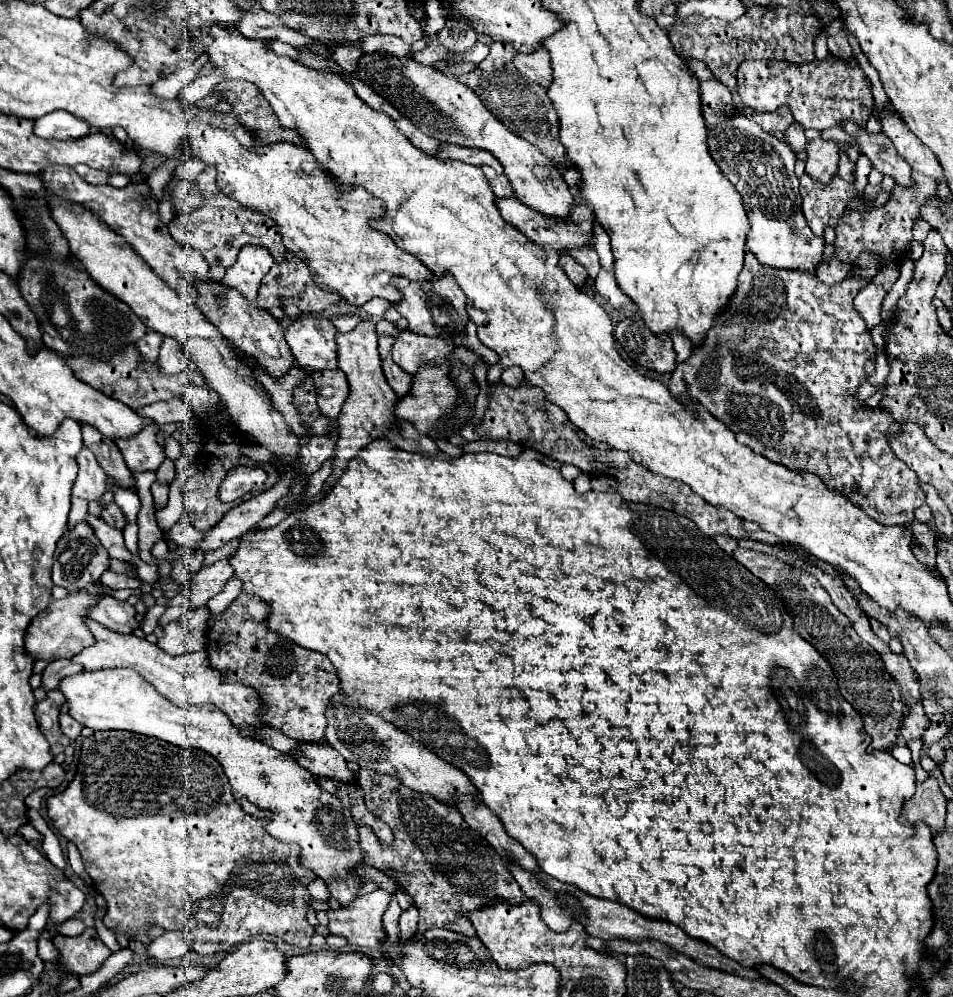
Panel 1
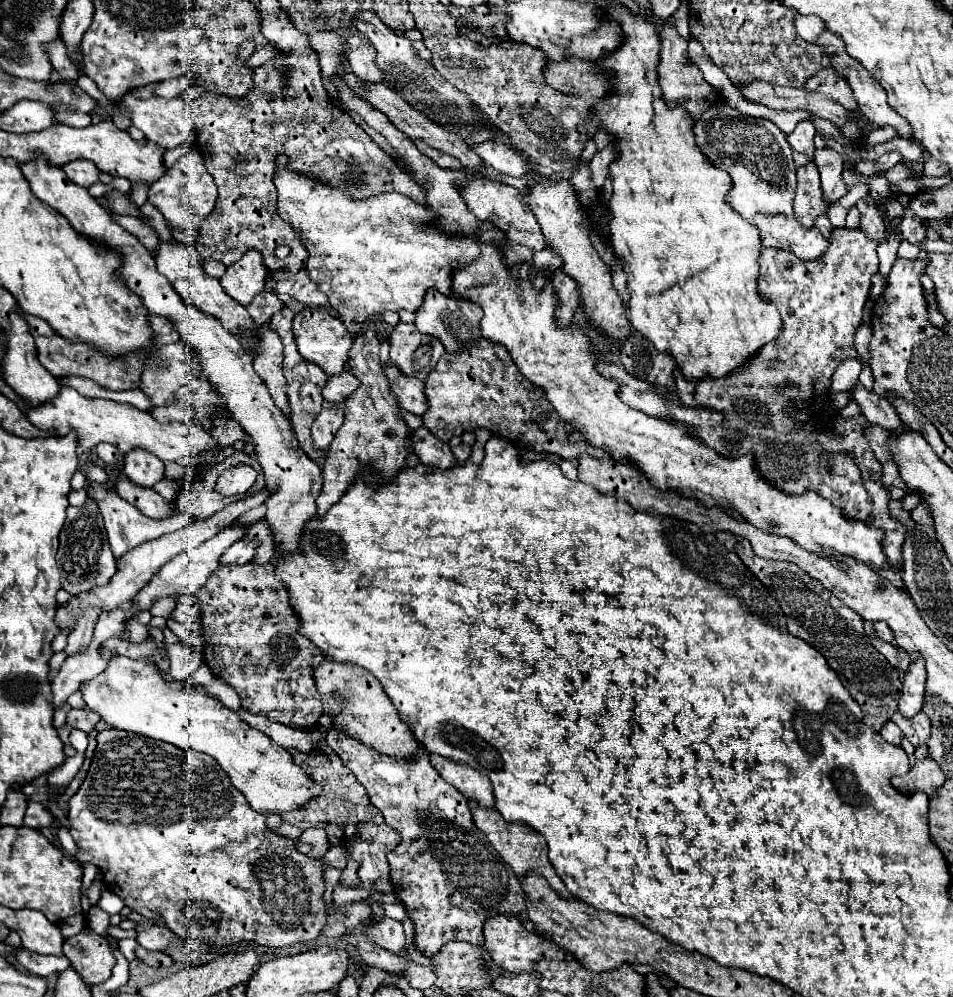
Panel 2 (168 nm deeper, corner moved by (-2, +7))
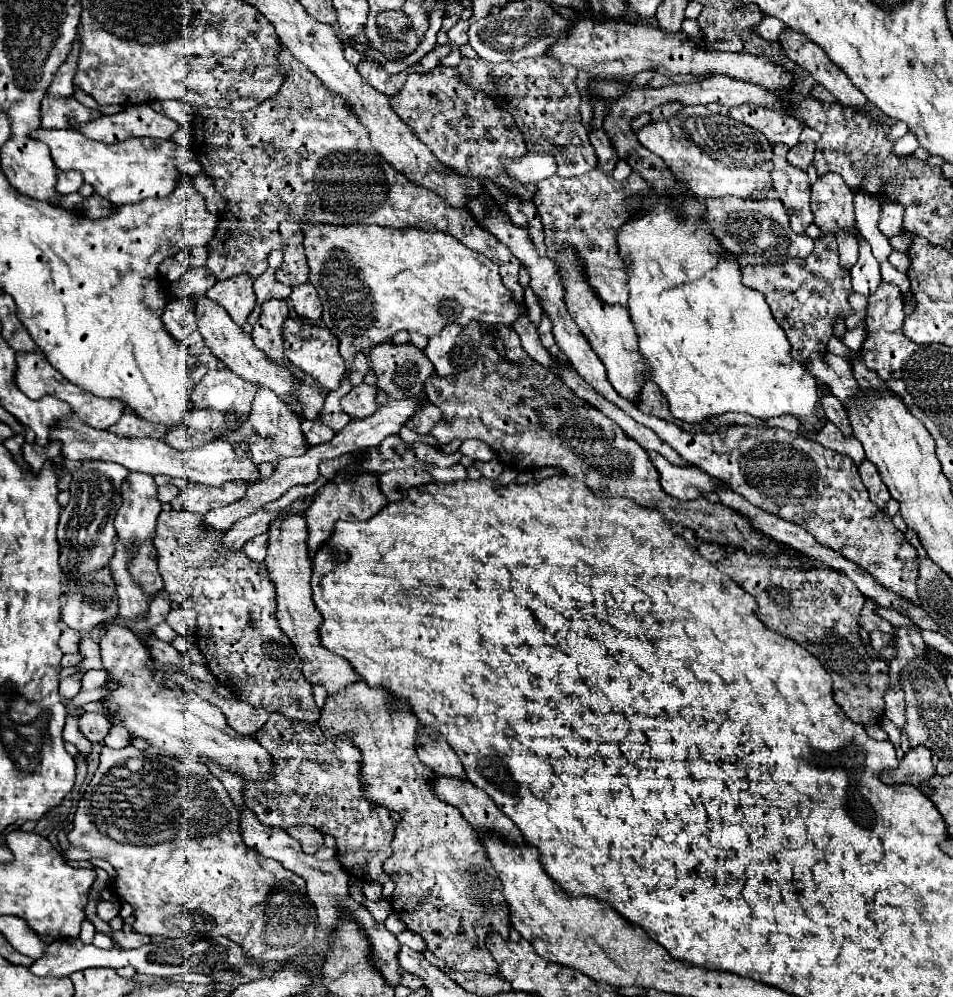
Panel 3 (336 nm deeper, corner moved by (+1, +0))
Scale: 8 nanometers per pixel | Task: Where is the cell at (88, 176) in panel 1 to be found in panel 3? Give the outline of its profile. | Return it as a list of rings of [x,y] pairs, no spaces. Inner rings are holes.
[[[57,171],[57,185],[55,191],[59,195],[67,195],[67,193],[75,193],[79,187],[83,185],[83,177],[79,177],[77,171]]]

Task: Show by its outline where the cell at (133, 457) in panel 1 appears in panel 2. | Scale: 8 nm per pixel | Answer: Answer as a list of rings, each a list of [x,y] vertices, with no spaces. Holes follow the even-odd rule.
[[[132,448],[124,456],[124,474],[136,484],[152,488],[164,476],[164,462],[144,448]]]

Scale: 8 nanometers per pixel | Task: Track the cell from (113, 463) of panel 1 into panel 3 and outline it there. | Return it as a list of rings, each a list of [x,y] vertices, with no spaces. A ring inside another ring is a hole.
[[[163,511],[157,523],[155,547],[159,551],[159,573],[165,581],[167,595],[181,595],[181,605],[197,613],[197,647],[207,659],[209,671],[217,681],[245,703],[265,707],[269,713],[287,715],[287,719],[319,721],[319,707],[313,699],[311,685],[301,673],[301,659],[295,653],[289,637],[279,627],[275,617],[275,585],[269,579],[265,563],[247,559],[243,551],[231,551],[223,545],[223,535],[205,531],[203,515],[191,511]]]

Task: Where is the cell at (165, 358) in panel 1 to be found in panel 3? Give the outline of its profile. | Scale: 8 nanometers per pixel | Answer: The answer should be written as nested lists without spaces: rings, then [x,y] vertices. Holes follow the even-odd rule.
[[[131,411],[123,413],[123,417],[111,425],[107,431],[119,435],[119,437],[155,437],[163,439],[165,427],[151,427],[151,423],[143,423],[137,415],[131,415]]]

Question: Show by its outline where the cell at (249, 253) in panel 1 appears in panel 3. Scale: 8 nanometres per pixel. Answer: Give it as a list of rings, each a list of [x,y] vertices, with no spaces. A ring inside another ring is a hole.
[[[245,273],[225,281],[217,281],[205,295],[221,305],[237,325],[243,325],[255,307],[253,277]]]

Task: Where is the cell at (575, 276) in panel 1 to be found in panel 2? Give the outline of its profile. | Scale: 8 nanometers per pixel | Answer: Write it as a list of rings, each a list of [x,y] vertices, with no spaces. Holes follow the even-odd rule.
[[[558,268],[558,272],[554,272],[554,286],[558,286],[558,296],[562,300],[562,310],[558,314],[558,318],[562,318],[562,324],[566,324],[566,320],[570,320],[580,304],[578,298],[578,284],[574,278],[566,276],[562,268]]]

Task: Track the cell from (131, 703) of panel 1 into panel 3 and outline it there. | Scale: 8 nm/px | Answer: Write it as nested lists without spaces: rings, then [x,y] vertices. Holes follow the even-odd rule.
[[[113,621],[107,623],[105,629],[107,631],[99,643],[103,667],[111,673],[109,679],[121,683],[121,687],[109,693],[103,705],[109,711],[115,711],[115,715],[121,719],[121,725],[127,727],[133,737],[143,737],[151,745],[171,755],[207,757],[241,775],[243,779],[265,779],[271,775],[271,755],[267,755],[267,751],[263,751],[263,747],[255,743],[253,737],[231,731],[231,727],[227,727],[227,719],[223,719],[223,713],[215,705],[183,689],[161,689],[153,681],[151,657],[133,631]]]

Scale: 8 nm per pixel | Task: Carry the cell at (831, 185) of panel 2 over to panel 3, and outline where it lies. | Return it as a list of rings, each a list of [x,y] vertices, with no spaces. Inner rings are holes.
[[[823,175],[811,187],[811,211],[815,225],[823,233],[847,231],[857,237],[855,213],[853,213],[853,191],[839,179],[839,175]]]

